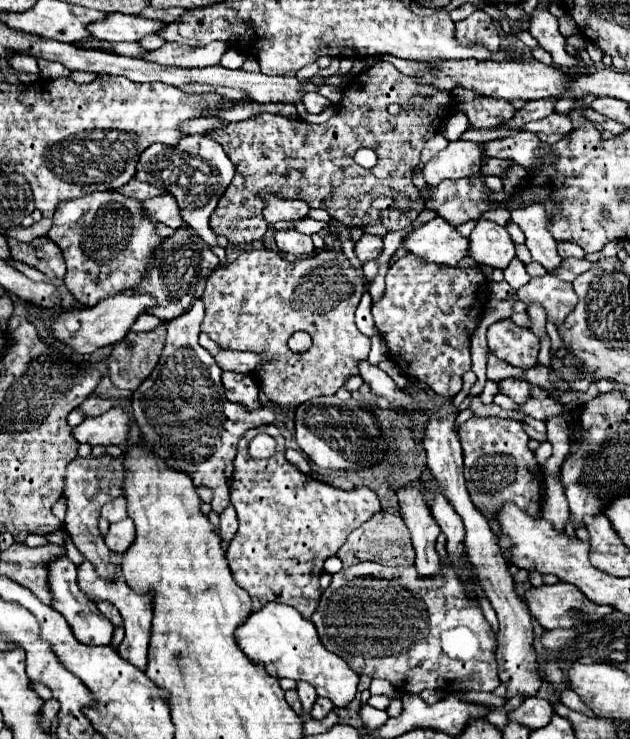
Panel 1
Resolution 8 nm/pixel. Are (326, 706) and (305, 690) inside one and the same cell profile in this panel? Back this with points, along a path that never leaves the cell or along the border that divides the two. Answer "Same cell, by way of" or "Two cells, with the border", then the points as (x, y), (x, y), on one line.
Two cells, with the border (309, 715), (309, 713), (312, 711), (313, 705), (316, 703), (316, 700), (319, 697)

